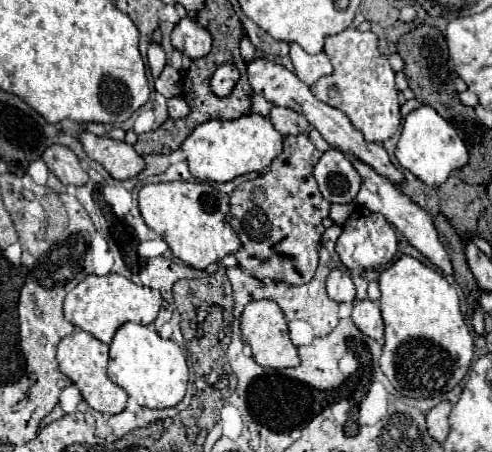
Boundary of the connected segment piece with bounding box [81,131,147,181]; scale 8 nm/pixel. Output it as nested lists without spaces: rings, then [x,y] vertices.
[[[83,131],[81,143],[83,143],[85,153],[91,159],[99,161],[115,181],[133,179],[147,167],[145,159],[133,149],[133,145],[125,141],[97,137],[93,133]]]

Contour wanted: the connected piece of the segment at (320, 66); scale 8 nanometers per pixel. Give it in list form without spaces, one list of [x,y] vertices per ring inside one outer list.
[[[291,43],[291,61],[295,67],[295,75],[309,87],[315,85],[315,81],[319,81],[321,77],[333,73],[333,67],[325,53],[309,55],[297,43]]]

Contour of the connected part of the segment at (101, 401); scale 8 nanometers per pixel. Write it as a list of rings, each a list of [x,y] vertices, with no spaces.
[[[75,331],[69,337],[63,337],[57,347],[59,369],[77,385],[89,407],[93,407],[99,413],[115,415],[125,409],[127,393],[107,377],[107,361],[109,361],[109,345],[97,341],[93,335],[85,331]]]

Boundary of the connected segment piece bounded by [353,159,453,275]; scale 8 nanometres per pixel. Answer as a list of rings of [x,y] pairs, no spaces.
[[[353,161],[353,167],[359,171],[361,179],[363,179],[363,185],[361,185],[361,191],[357,195],[357,203],[367,207],[369,211],[373,213],[381,213],[393,227],[397,227],[401,231],[401,235],[417,249],[421,251],[433,265],[437,265],[445,275],[451,275],[453,269],[451,269],[451,261],[449,261],[449,255],[443,247],[443,243],[439,241],[439,235],[433,227],[433,219],[429,217],[429,213],[417,205],[409,195],[405,195],[401,189],[397,189],[391,181],[387,181],[385,177],[381,177],[379,173],[375,173],[367,163],[363,161]]]

